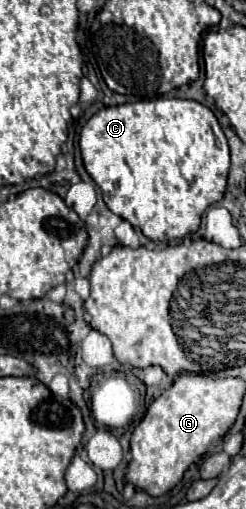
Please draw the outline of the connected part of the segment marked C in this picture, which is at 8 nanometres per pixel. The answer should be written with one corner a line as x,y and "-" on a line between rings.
168,96
143,99
135,103
105,107
95,113
81,131
81,155
87,173
103,191
107,207
141,229
145,237
153,241
181,239
195,233
201,223
203,211
221,201
227,175
229,175
229,147
227,137
215,117
215,113
193,99

